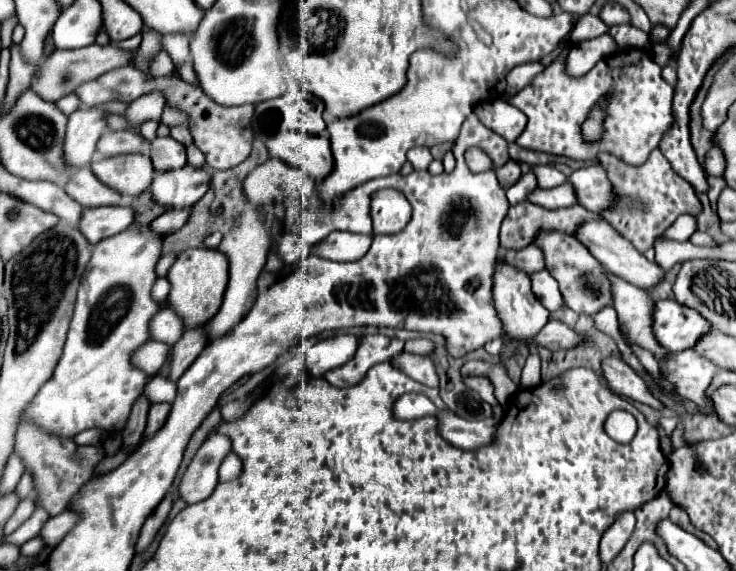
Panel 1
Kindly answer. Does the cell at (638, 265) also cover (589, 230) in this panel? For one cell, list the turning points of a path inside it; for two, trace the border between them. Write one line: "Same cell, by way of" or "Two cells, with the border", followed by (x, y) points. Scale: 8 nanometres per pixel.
Same cell, by way of (615, 248)

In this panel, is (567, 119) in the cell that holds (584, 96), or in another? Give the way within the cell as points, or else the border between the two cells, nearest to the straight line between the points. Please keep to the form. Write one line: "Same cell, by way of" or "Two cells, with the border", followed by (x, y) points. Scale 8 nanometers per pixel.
Same cell, by way of (574, 108)

